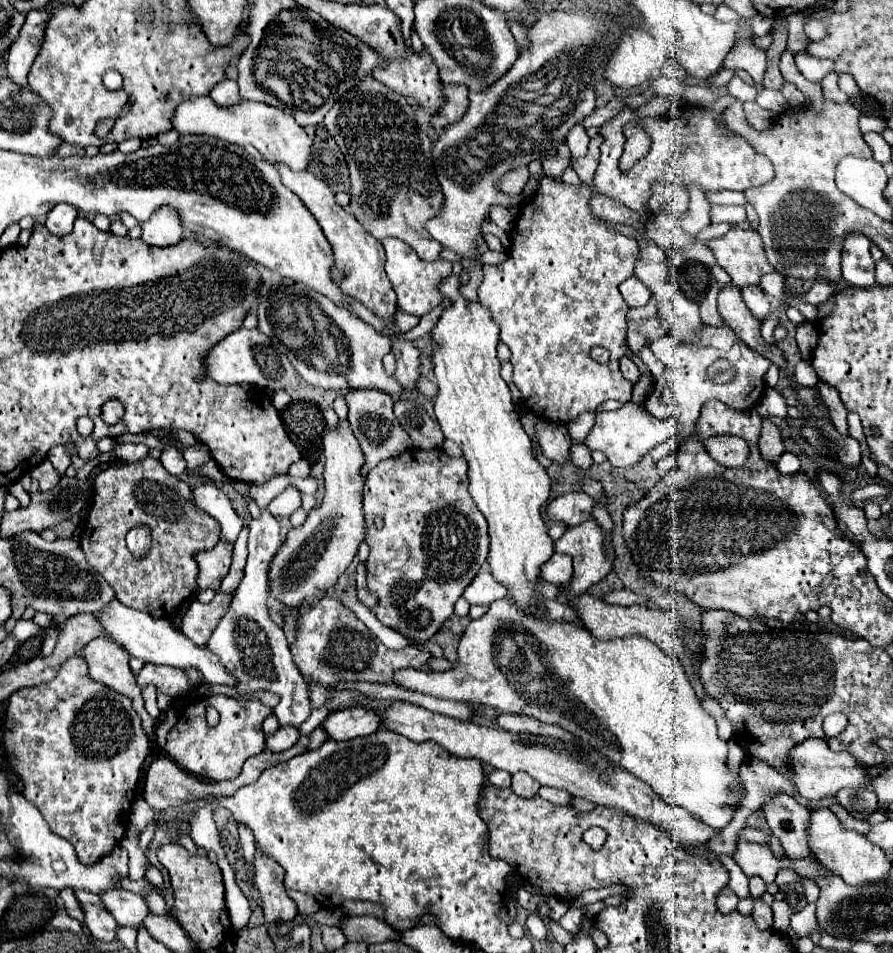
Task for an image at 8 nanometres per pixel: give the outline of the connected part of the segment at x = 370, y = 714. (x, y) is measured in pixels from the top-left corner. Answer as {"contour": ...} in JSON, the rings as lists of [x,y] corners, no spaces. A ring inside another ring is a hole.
{"contour":[[[347,707],[333,711],[323,723],[323,731],[327,733],[327,739],[333,741],[349,741],[353,737],[363,737],[379,729],[379,717],[375,711],[369,711],[365,707]]]}

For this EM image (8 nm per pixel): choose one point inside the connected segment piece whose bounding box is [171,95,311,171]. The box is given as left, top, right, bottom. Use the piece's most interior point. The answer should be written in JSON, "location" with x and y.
{"location":[276,134]}

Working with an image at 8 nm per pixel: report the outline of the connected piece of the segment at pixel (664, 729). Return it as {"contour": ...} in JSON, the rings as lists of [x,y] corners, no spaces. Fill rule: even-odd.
{"contour":[[[503,597],[499,601],[493,601],[489,605],[489,611],[471,621],[459,641],[459,667],[445,671],[445,673],[425,673],[425,671],[417,671],[417,669],[403,669],[397,671],[395,681],[399,687],[403,689],[411,689],[411,691],[419,691],[419,693],[427,693],[439,699],[455,699],[455,701],[467,701],[467,703],[481,703],[485,707],[495,707],[499,711],[505,713],[521,713],[521,715],[529,715],[535,717],[543,723],[553,723],[563,727],[565,731],[573,733],[577,739],[581,739],[583,743],[589,743],[591,747],[595,747],[599,753],[603,753],[605,757],[609,757],[611,761],[619,763],[621,767],[625,767],[629,773],[633,773],[635,777],[639,777],[641,781],[649,783],[651,789],[669,805],[679,805],[685,807],[687,811],[691,811],[693,815],[697,815],[705,825],[713,827],[713,829],[723,829],[731,819],[733,813],[727,811],[727,805],[739,805],[739,799],[731,795],[731,787],[739,785],[739,777],[727,773],[725,761],[727,761],[727,743],[719,739],[717,729],[715,729],[715,719],[711,715],[707,715],[693,691],[693,687],[689,685],[689,679],[685,675],[685,671],[681,663],[673,657],[669,657],[665,651],[661,651],[651,639],[645,639],[643,635],[631,635],[631,637],[623,637],[623,639],[597,639],[589,629],[585,629],[581,623],[569,623],[569,621],[553,621],[547,619],[543,615],[535,615],[529,613],[527,609],[521,609],[517,605],[513,605],[513,601],[509,597]]]}

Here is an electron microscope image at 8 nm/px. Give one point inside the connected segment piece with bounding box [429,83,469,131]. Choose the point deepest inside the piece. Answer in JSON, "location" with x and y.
{"location":[456,101]}

